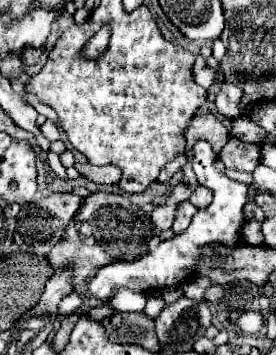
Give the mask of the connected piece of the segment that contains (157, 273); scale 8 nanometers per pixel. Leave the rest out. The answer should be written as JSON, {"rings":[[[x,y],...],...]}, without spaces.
{"rings":[[[198,140],[196,146],[192,148],[192,168],[194,168],[198,184],[202,184],[214,192],[212,204],[204,210],[198,210],[196,216],[192,218],[190,226],[184,232],[174,234],[174,238],[170,238],[166,242],[160,242],[154,252],[150,252],[134,262],[112,262],[112,264],[100,268],[98,274],[88,280],[86,298],[106,302],[120,288],[128,288],[134,292],[146,292],[150,288],[166,288],[172,284],[180,284],[190,276],[190,272],[198,260],[198,246],[208,244],[208,242],[222,242],[228,246],[236,244],[236,230],[238,230],[238,226],[244,224],[242,208],[248,202],[246,200],[248,186],[244,182],[230,180],[226,174],[218,172],[214,168],[214,160],[216,160],[216,154],[210,148],[210,144],[206,140]]]}

